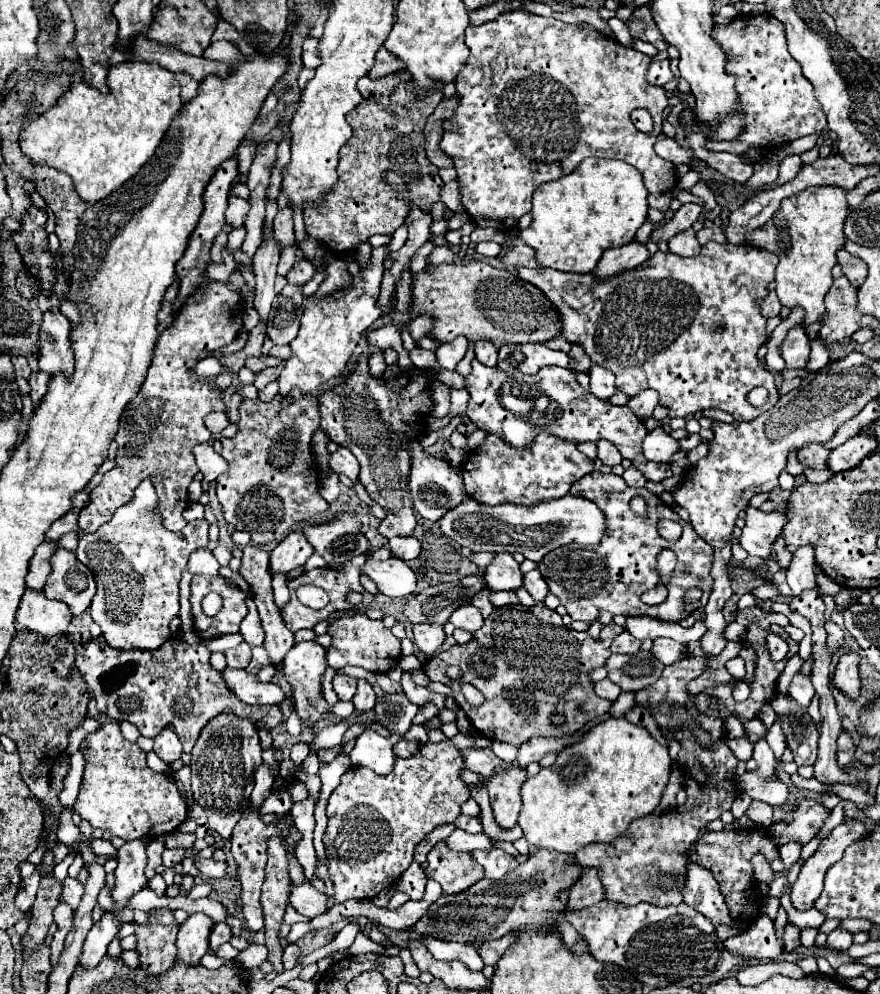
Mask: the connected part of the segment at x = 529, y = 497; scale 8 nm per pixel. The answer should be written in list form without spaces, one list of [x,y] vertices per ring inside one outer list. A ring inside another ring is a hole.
[[[489,433],[485,443],[469,453],[461,469],[467,495],[483,505],[537,505],[537,501],[553,501],[567,495],[571,485],[591,471],[593,461],[587,459],[575,443],[549,433],[539,433],[529,449],[511,447],[501,437]]]

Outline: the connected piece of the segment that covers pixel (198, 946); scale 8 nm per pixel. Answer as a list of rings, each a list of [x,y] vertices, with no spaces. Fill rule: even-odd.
[[[195,913],[183,925],[179,925],[177,961],[185,965],[199,965],[201,957],[209,949],[211,927],[213,927],[213,921],[203,913]]]

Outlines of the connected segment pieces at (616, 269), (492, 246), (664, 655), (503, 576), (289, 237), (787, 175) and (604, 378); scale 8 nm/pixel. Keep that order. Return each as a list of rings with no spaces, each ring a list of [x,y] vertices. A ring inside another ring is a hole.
[[[633,241],[633,243],[627,243],[625,247],[607,249],[603,253],[601,261],[597,263],[597,267],[593,269],[593,275],[599,277],[599,279],[613,277],[613,275],[619,275],[621,271],[635,269],[637,265],[641,265],[647,259],[649,259],[647,247],[639,245],[637,241]]]
[[[483,241],[483,243],[477,243],[475,251],[481,253],[481,255],[485,255],[485,257],[497,257],[499,251],[501,251],[501,245],[493,243],[493,241]]]
[[[659,637],[659,639],[653,641],[651,653],[653,653],[663,665],[673,665],[675,661],[679,661],[679,659],[685,655],[685,649],[683,649],[681,643],[677,643],[677,641],[673,641],[673,639]]]
[[[499,553],[495,559],[485,567],[485,581],[491,591],[503,591],[503,589],[519,589],[523,587],[523,573],[519,569],[519,563],[509,553]]]
[[[285,207],[285,209],[281,209],[281,211],[277,213],[277,217],[275,217],[273,225],[275,225],[275,233],[273,233],[273,235],[277,237],[277,241],[279,241],[281,249],[285,249],[287,245],[293,245],[293,243],[295,243],[293,215],[291,215],[289,207]]]
[[[797,154],[786,156],[779,164],[779,177],[773,185],[767,185],[765,190],[773,189],[783,183],[793,180],[800,171],[803,162]]]
[[[593,365],[589,369],[589,375],[591,375],[589,391],[593,391],[595,397],[609,399],[615,393],[615,375],[609,369],[605,369],[601,365]]]

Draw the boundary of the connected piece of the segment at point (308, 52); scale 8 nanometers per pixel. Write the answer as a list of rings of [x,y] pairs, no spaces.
[[[307,37],[303,43],[303,65],[307,69],[315,69],[317,67],[317,41],[315,37]]]

